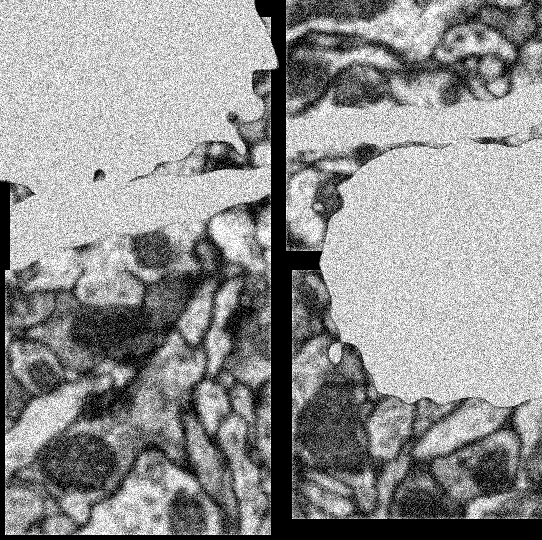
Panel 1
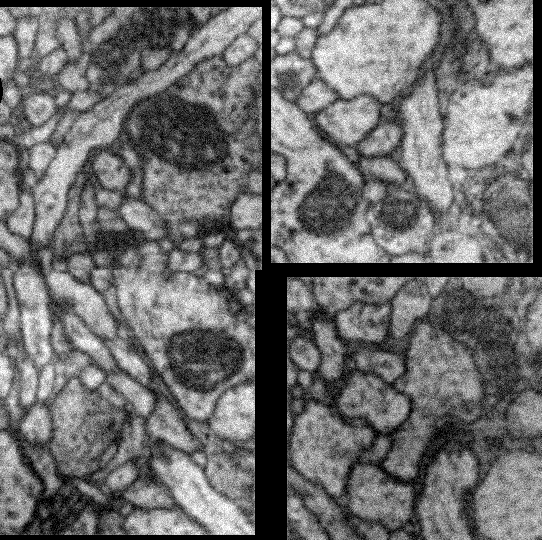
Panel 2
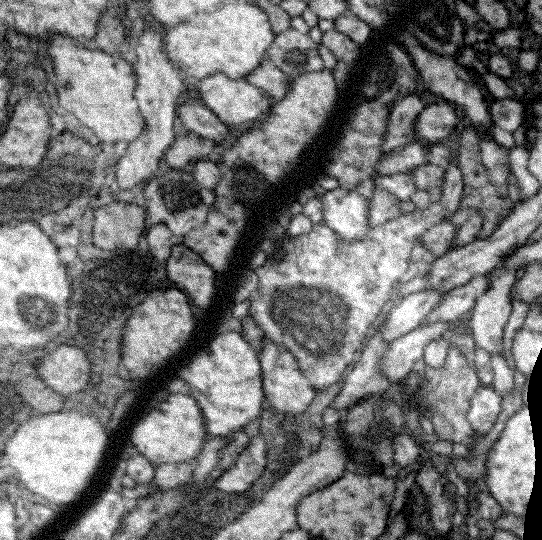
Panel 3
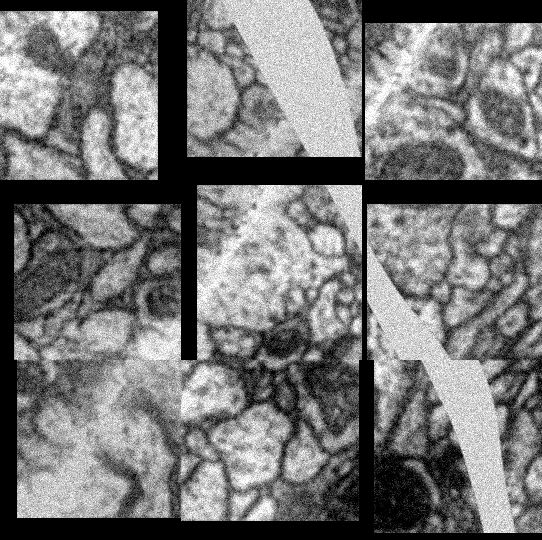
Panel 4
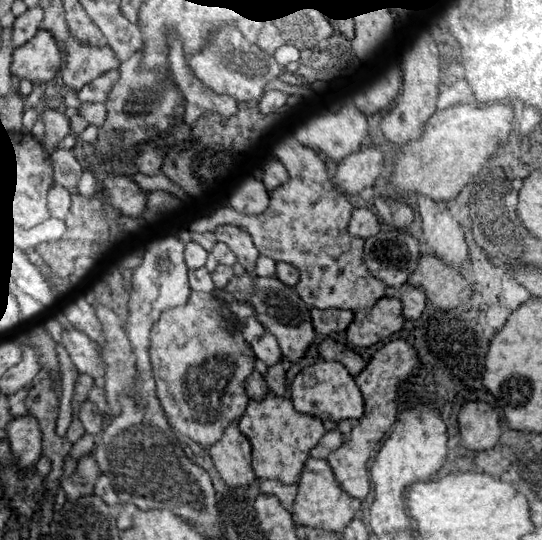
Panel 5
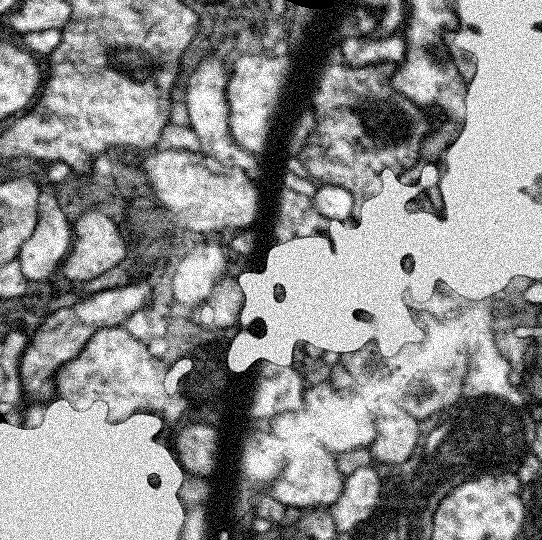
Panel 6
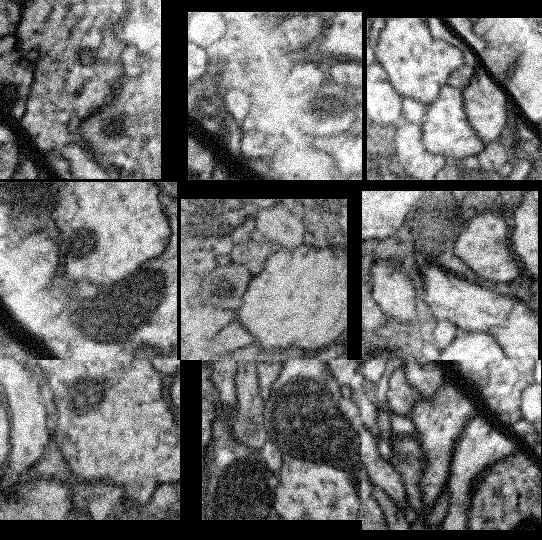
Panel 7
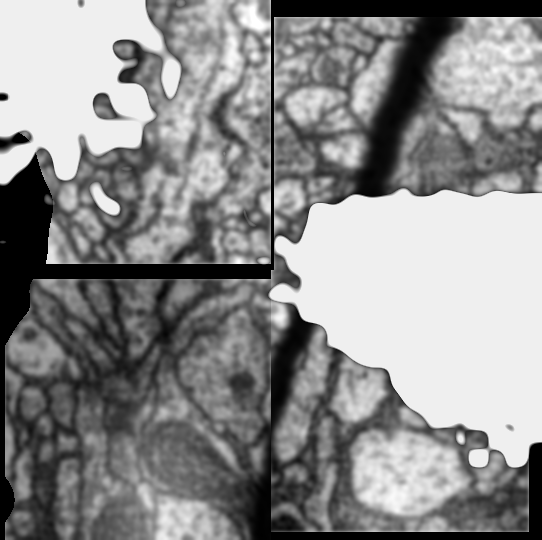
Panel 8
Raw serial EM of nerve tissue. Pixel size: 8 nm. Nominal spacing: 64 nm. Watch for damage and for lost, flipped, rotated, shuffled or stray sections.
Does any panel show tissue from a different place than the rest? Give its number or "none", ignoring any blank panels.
1

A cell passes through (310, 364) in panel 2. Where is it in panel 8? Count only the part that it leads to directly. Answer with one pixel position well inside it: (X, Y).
(275, 308)

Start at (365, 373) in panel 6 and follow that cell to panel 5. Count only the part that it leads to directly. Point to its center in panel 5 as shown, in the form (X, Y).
(199, 359)

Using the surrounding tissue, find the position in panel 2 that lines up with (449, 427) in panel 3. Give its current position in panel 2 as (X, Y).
(71, 455)

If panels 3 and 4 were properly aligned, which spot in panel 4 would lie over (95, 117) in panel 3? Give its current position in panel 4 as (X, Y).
(73, 222)

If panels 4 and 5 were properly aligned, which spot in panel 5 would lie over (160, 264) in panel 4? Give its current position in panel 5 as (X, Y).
(400, 210)

